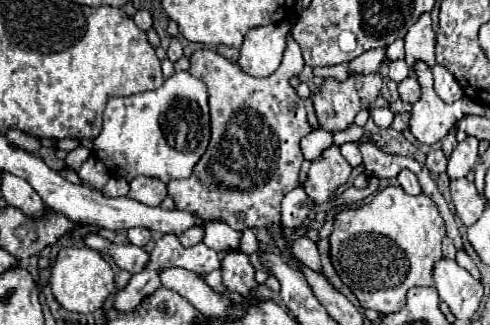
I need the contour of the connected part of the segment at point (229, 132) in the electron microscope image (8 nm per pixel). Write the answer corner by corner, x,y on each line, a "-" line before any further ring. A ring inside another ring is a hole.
289,33
287,49
283,53
279,69
273,75
261,79
243,73
235,63
221,57
213,49
197,49
191,53
189,61
189,73
201,79
209,91
211,141
189,179
173,179
167,183
167,195
175,201
177,209
195,213
203,221
223,221
237,231
243,231
247,227
269,227
271,223
277,223
281,217
283,197
299,185
299,169
303,159
299,141
313,131
307,121
303,99
289,85
289,79
303,71
303,55
299,45

